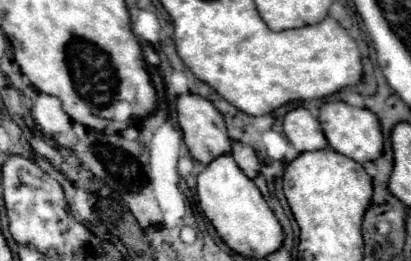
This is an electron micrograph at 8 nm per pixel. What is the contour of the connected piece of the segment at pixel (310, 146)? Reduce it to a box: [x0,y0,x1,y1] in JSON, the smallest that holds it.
[284,108,328,152]

